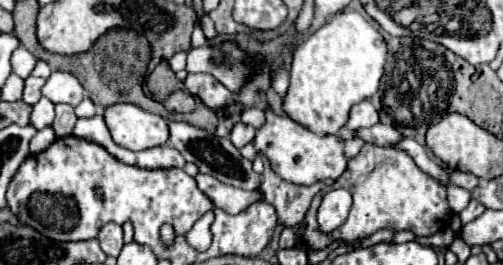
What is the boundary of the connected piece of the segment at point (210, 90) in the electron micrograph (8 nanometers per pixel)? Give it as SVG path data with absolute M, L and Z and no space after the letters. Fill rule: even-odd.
M189 73L185 79L185 87L191 95L199 97L209 109L221 109L233 101L233 93L225 89L215 77L205 73Z

